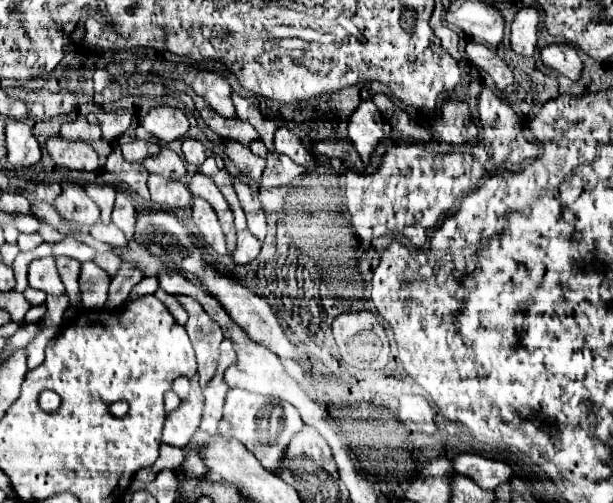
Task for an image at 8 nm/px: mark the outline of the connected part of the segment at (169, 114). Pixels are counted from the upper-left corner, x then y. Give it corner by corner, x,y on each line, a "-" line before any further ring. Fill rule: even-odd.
154,107
144,117
144,129
158,141
176,141
188,135
190,123
180,109
172,107

